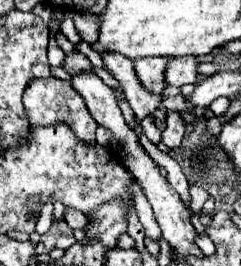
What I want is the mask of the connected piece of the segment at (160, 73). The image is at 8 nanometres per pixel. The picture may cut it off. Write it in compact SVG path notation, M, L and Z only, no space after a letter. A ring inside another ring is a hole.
M146 57L146 59L138 59L134 61L136 73L140 83L152 91L152 93L162 93L162 89L166 87L164 83L164 69L166 69L168 59L154 59L154 57Z

